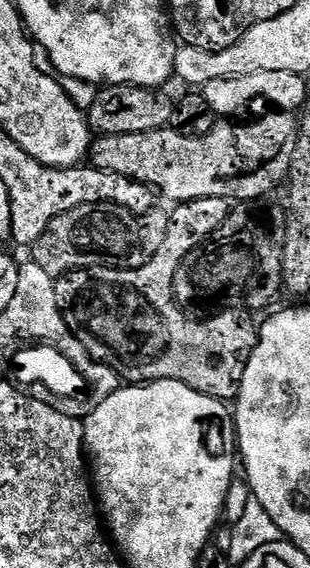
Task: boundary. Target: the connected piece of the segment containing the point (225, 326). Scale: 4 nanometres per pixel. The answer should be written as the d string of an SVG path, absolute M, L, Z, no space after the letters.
M201 198L175 205L169 211L170 219L164 244L160 244L160 252L156 252L156 256L152 256L148 264L136 266L132 270L89 266L87 270L71 270L55 281L56 304L64 316L64 324L68 324L72 336L76 336L80 344L84 344L86 351L97 362L117 372L123 383L145 384L176 380L180 384L188 384L188 388L204 396L230 400L237 395L246 360L258 340L259 327L256 322L254 326L255 315L243 308L224 310L199 320L185 314L174 299L176 268L180 268L180 264L197 246L203 246L214 235L216 228L224 224L231 209L231 203L225 198Z

